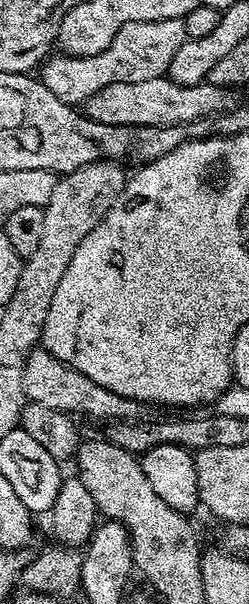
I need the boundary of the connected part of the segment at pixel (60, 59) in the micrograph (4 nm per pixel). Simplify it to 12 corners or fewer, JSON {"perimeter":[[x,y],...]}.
{"perimeter":[[185,21],[127,22],[99,54],[53,54],[39,79],[84,105],[168,73]]}

